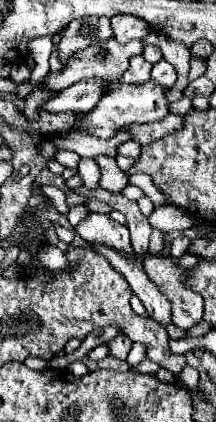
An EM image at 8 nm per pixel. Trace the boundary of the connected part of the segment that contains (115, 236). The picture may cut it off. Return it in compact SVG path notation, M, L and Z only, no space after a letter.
M91 212L89 218L85 218L85 222L77 224L77 234L87 242L103 244L107 248L117 250L127 260L135 260L135 256L137 256L131 246L129 230L125 226L121 226L119 222L115 222L111 216Z

